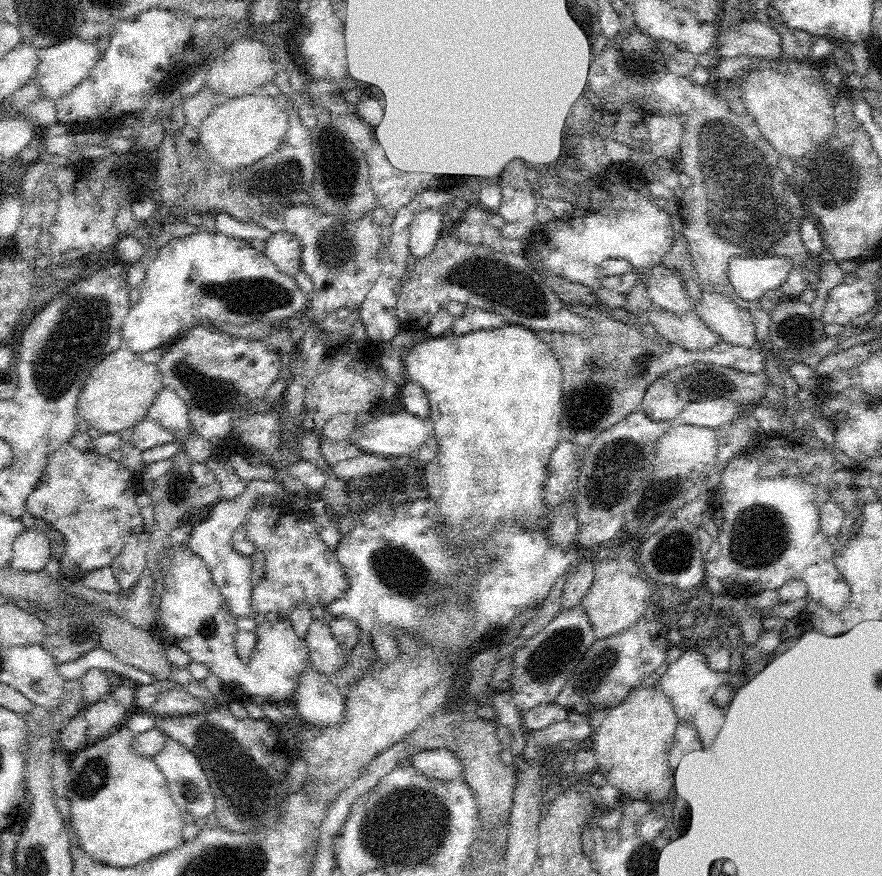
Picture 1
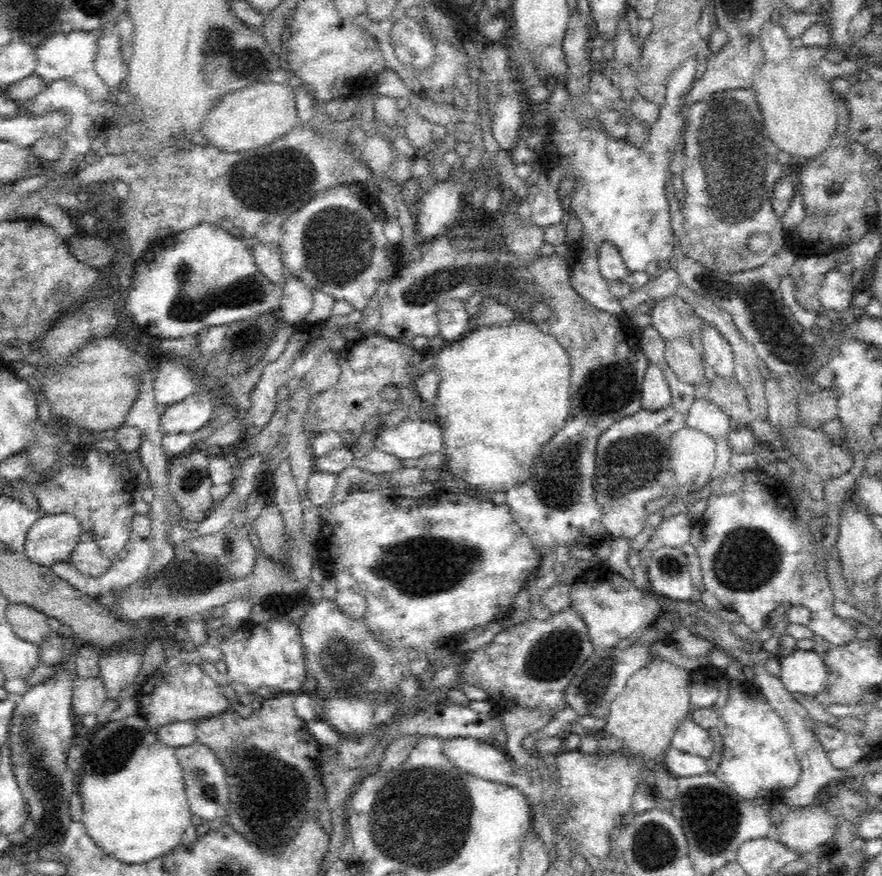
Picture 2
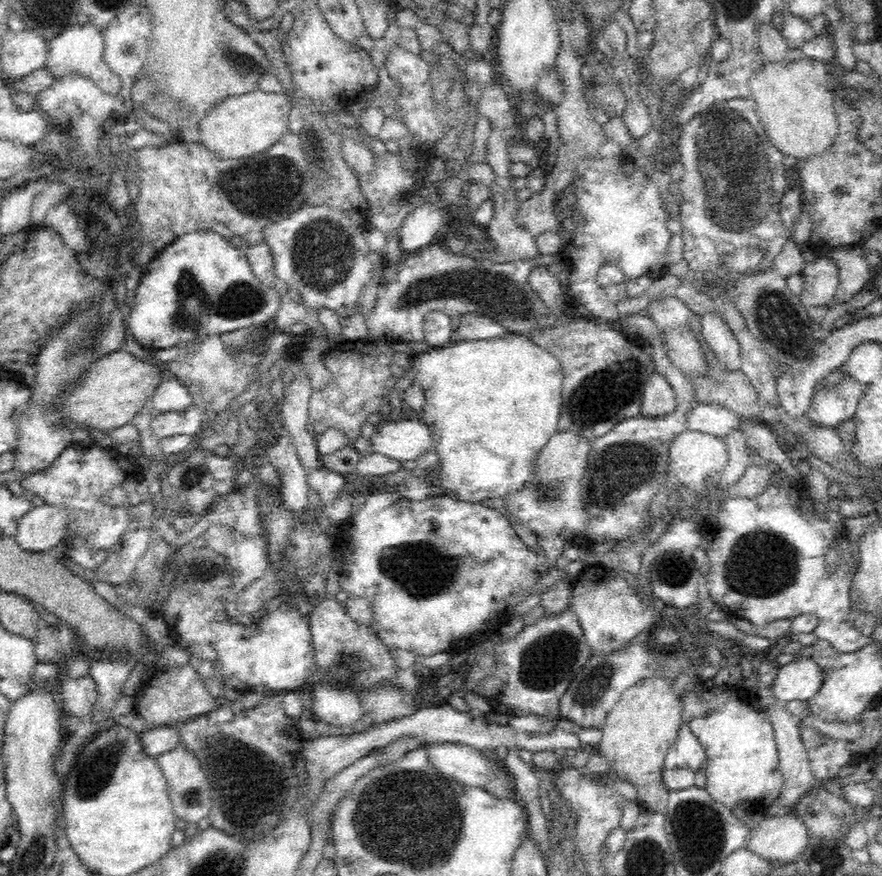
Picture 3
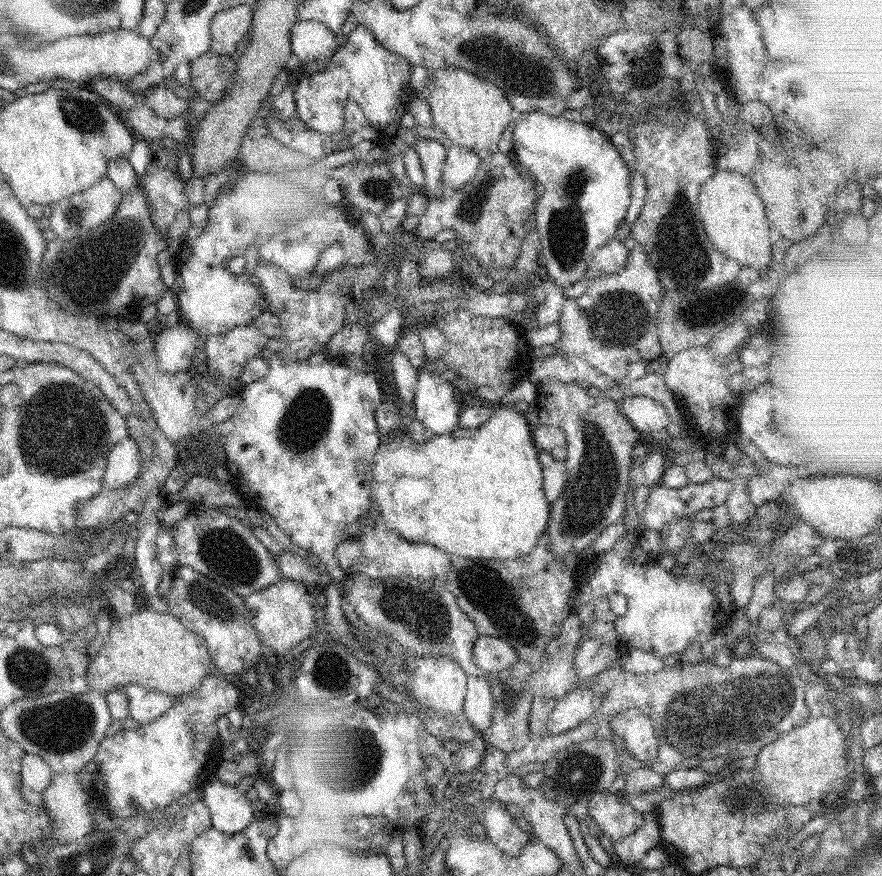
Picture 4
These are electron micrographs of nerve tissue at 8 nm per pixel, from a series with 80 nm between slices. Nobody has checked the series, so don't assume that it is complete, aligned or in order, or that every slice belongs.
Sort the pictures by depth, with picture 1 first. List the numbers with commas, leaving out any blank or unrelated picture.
1, 4, 3, 2

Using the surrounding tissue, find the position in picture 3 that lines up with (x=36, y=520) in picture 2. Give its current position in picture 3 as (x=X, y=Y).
(x=32, y=507)

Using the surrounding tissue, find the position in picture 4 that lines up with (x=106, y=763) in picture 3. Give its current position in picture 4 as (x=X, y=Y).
(x=101, y=131)

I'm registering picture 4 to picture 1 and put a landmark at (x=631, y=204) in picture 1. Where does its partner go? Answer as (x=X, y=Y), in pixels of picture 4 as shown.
(x=688, y=615)

